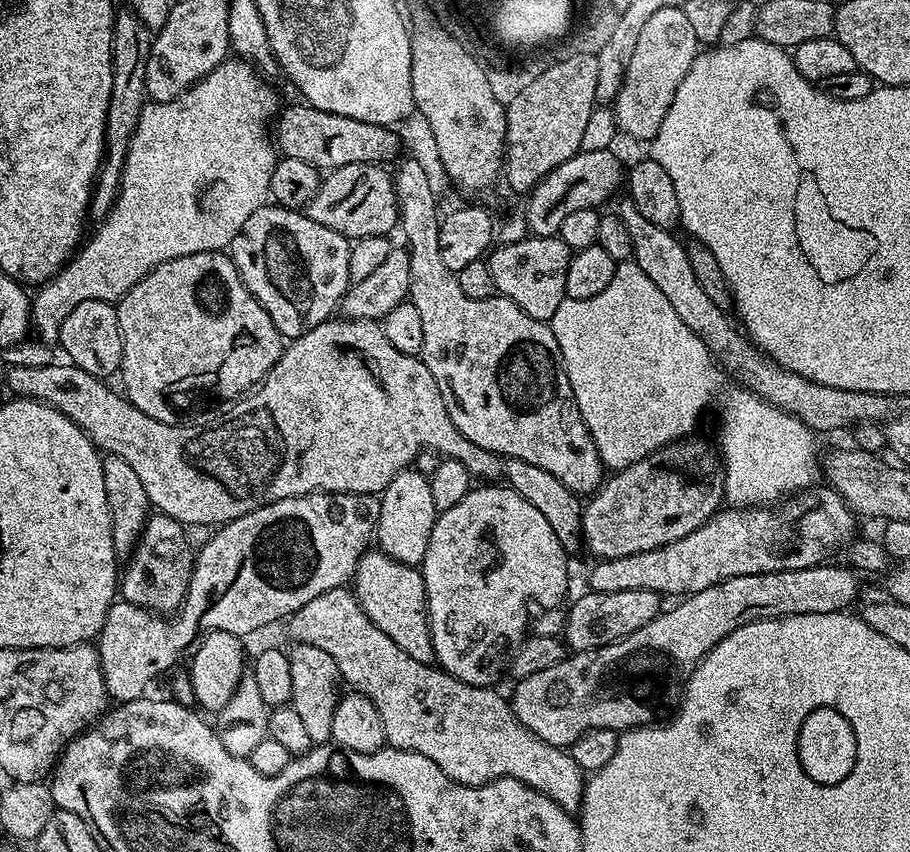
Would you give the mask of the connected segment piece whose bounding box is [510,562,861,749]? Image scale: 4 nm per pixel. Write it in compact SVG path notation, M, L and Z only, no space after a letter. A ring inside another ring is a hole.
M836 563L819 564L806 570L735 576L701 592L693 592L673 603L676 605L669 612L668 609L661 611L650 623L626 638L601 648L589 648L587 652L565 655L564 660L550 666L550 670L538 670L538 674L530 674L530 678L516 680L516 689L510 692L514 714L518 722L542 738L542 742L550 742L550 746L562 749L567 749L590 730L619 733L651 725L657 719L656 708L672 710L679 705L688 677L708 651L734 630L755 620L775 620L777 616L830 614L851 609L860 592L861 577L851 567Z

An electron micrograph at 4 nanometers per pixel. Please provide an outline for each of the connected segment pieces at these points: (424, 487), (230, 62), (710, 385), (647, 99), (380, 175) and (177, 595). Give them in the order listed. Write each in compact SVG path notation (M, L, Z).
M415 467L405 468L385 486L379 502L380 517L374 533L379 551L394 557L400 564L423 565L426 546L430 546L430 530L434 530L438 515L428 477L418 474Z
M229 58L222 61L218 66L214 66L214 70L210 70L210 74L206 74L206 78L202 78L194 86L187 88L178 98L174 98L170 102L145 103L142 114L138 118L138 126L132 135L128 153L124 159L120 189L116 195L114 206L99 221L100 229L93 236L91 233L83 247L61 268L60 272L56 276L50 277L44 284L39 285L35 289L36 296L34 292L31 297L31 327L34 329L34 336L36 332L37 338L44 344L35 344L32 338L28 338L25 339L23 344L11 344L8 348L3 349L2 356L4 356L5 365L8 368L13 368L14 366L46 366L53 363L52 348L48 344L55 345L59 341L62 322L66 322L66 317L74 311L74 306L78 306L82 302L90 302L91 300L119 302L134 285L142 282L142 278L146 278L146 274L150 274L155 268L162 266L162 262L170 262L174 258L182 258L186 254L224 252L231 245L233 238L238 234L238 230L242 230L242 226L246 226L246 218L250 218L250 214L254 214L254 210L265 207L270 200L268 194L270 190L270 174L274 174L274 166L278 159L278 149L273 137L270 135L270 125L277 115L278 107L276 108L276 92L267 83L271 84L247 60Z
M617 263L614 278L610 278L610 286L606 286L606 290L602 290L602 294L594 294L594 298L590 298L586 302L560 304L550 323L554 330L554 338L558 338L558 346L562 350L564 369L570 378L574 398L580 402L580 413L586 422L588 433L594 438L594 446L598 446L598 454L605 469L619 470L639 460L647 460L650 453L657 452L660 448L666 448L673 442L680 442L688 438L684 436L690 435L695 430L700 415L717 400L720 403L720 448L718 447L718 452L722 457L724 495L729 505L741 508L772 506L797 492L803 492L813 487L819 481L816 479L821 479L822 456L819 456L820 448L816 445L817 433L807 428L796 416L783 412L778 406L766 402L758 394L754 394L748 388L729 379L724 369L713 360L710 350L704 345L702 338L698 338L698 334L694 334L694 330L690 330L690 326L686 326L680 321L678 314L674 314L674 306L670 306L668 299L662 295L662 290L658 290L658 286L654 286L654 282L650 282L650 278L646 278L646 274L642 274L642 270L636 263Z
M683 7L658 10L642 26L626 78L623 79L619 94L612 103L617 129L623 135L626 133L644 142L650 142L657 136L678 86L682 84L699 50L700 43Z
M366 163L331 169L321 179L317 194L304 209L305 215L351 241L391 235L398 226L399 208L395 181L386 171L381 165Z
M149 515L135 550L127 557L125 564L128 565L125 568L123 565L118 580L119 595L128 604L136 604L157 614L172 614L179 609L190 586L194 563L194 544L192 548L188 532L189 529L174 518Z

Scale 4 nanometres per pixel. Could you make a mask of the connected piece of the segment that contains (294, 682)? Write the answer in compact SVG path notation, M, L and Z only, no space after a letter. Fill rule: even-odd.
M293 643L291 647L288 652L292 695L290 703L298 714L298 719L302 721L302 727L310 733L313 745L327 745L334 730L334 710L342 695L338 662L334 662L334 658L326 654L326 650L318 650L318 646Z

